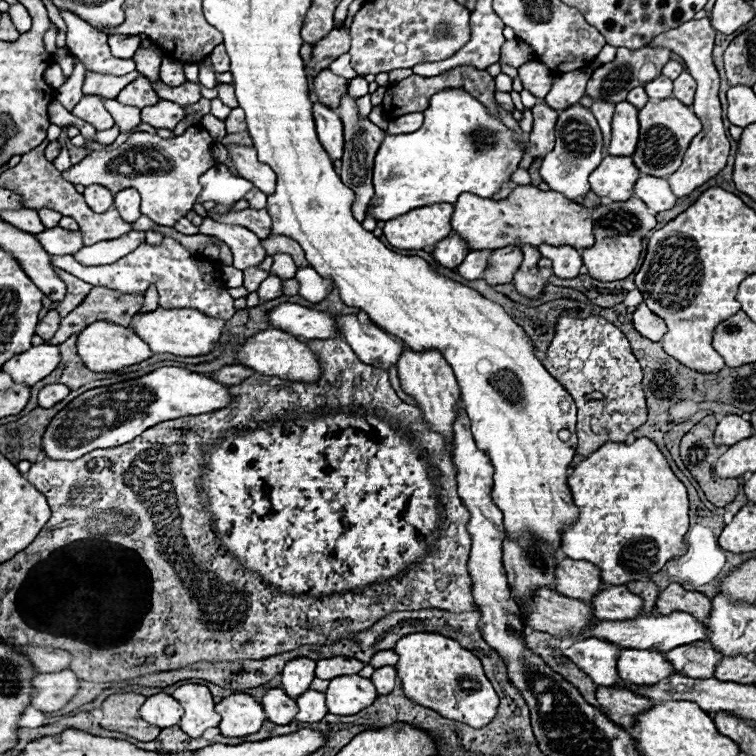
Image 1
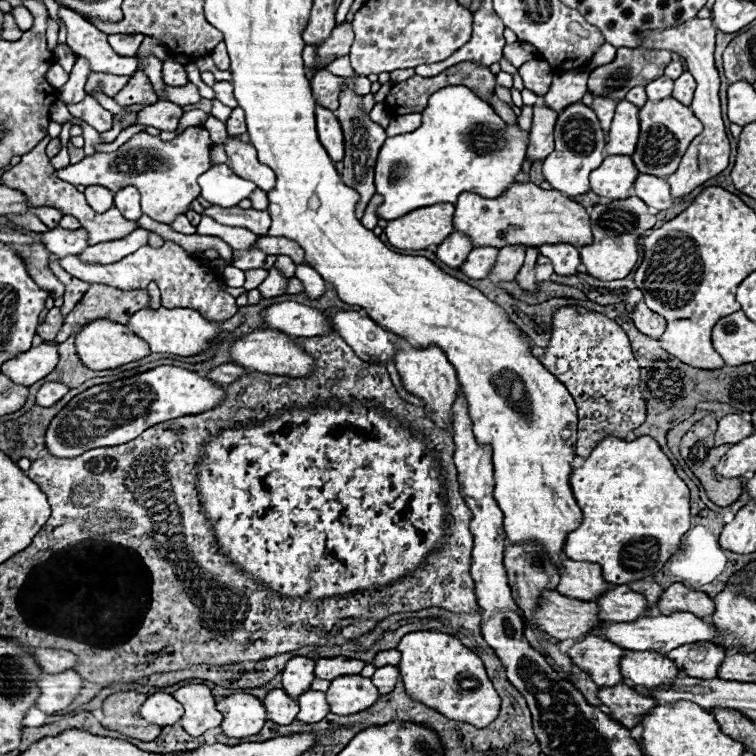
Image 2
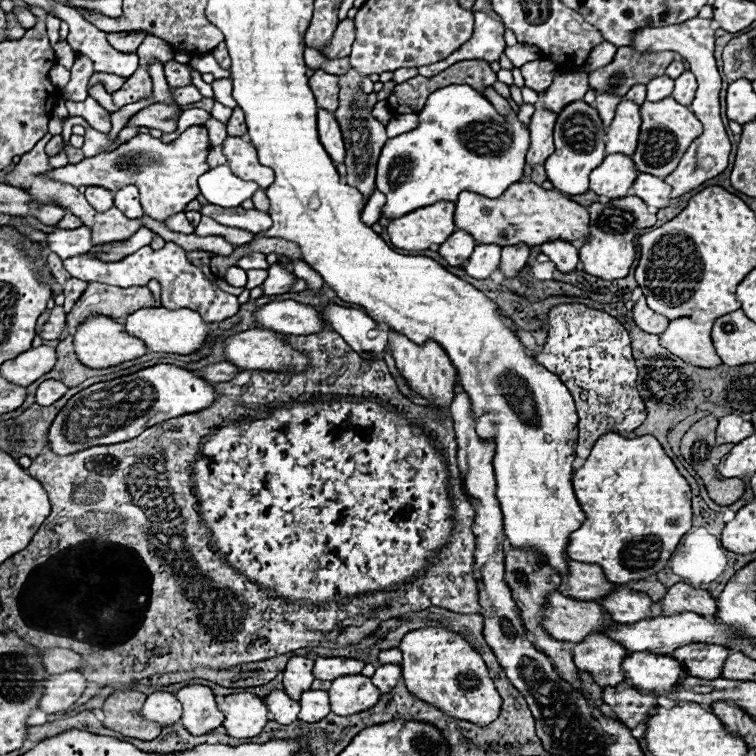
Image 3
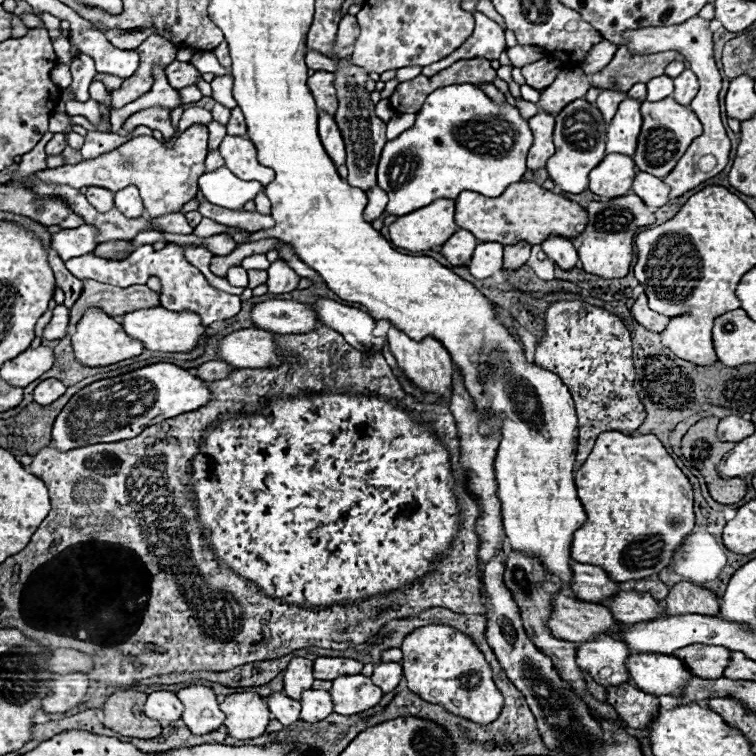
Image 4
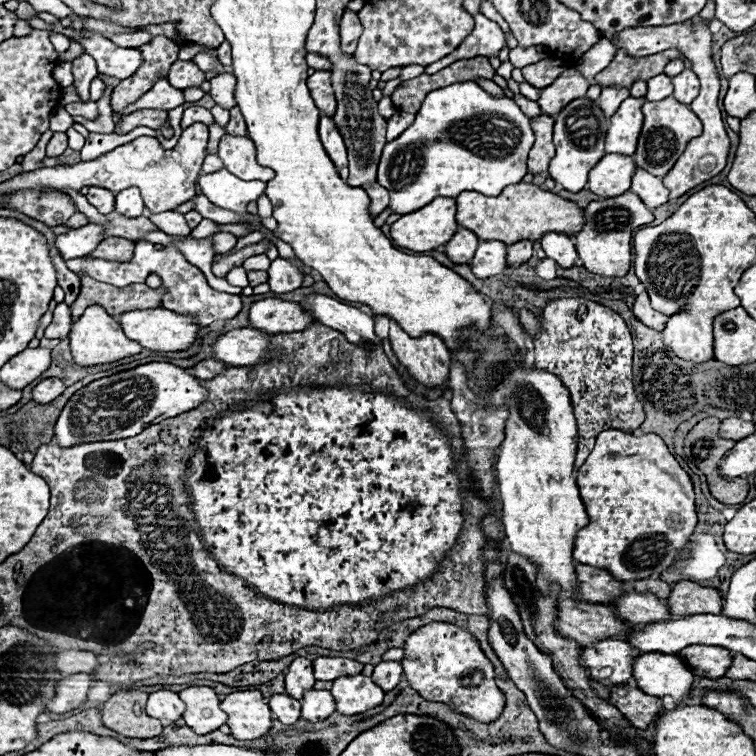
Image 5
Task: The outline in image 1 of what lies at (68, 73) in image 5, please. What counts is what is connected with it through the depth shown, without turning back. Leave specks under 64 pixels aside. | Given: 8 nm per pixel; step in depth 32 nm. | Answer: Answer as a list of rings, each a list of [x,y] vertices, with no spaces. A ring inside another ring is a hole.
[[[57,63],[51,64],[44,72],[44,80],[52,86],[52,88],[60,88],[64,84],[64,75],[61,67]]]

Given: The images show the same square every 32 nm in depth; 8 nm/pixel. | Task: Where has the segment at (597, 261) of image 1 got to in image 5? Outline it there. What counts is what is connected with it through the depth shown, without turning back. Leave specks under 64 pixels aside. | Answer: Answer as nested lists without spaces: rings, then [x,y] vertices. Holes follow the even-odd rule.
[[[628,192],[616,198],[608,198],[602,202],[590,202],[586,206],[586,224],[582,232],[574,236],[576,250],[584,268],[592,274],[606,278],[620,278],[628,274],[632,266],[632,236],[654,220],[654,214],[636,198],[636,194]]]

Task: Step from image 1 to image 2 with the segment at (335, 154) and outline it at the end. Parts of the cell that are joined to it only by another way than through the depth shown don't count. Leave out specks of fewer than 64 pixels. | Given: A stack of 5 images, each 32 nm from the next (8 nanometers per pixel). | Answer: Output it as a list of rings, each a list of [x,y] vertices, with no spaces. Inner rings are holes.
[[[316,104],[316,128],[318,128],[318,138],[326,148],[326,152],[330,154],[330,158],[334,162],[340,162],[344,158],[344,138],[336,114]]]

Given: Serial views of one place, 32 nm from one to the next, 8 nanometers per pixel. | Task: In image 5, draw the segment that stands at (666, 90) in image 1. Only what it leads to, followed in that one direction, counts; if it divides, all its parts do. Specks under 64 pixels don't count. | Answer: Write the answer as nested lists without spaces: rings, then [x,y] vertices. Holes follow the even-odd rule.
[[[666,74],[654,76],[652,80],[648,80],[648,94],[646,100],[648,102],[658,102],[672,96],[672,78]]]

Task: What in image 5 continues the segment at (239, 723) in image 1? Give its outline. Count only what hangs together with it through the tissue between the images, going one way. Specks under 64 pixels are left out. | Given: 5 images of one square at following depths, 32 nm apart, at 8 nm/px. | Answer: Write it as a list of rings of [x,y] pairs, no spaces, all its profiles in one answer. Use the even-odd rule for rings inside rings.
[[[258,690],[228,694],[220,708],[228,714],[226,724],[238,740],[256,740],[270,730],[270,708]]]

